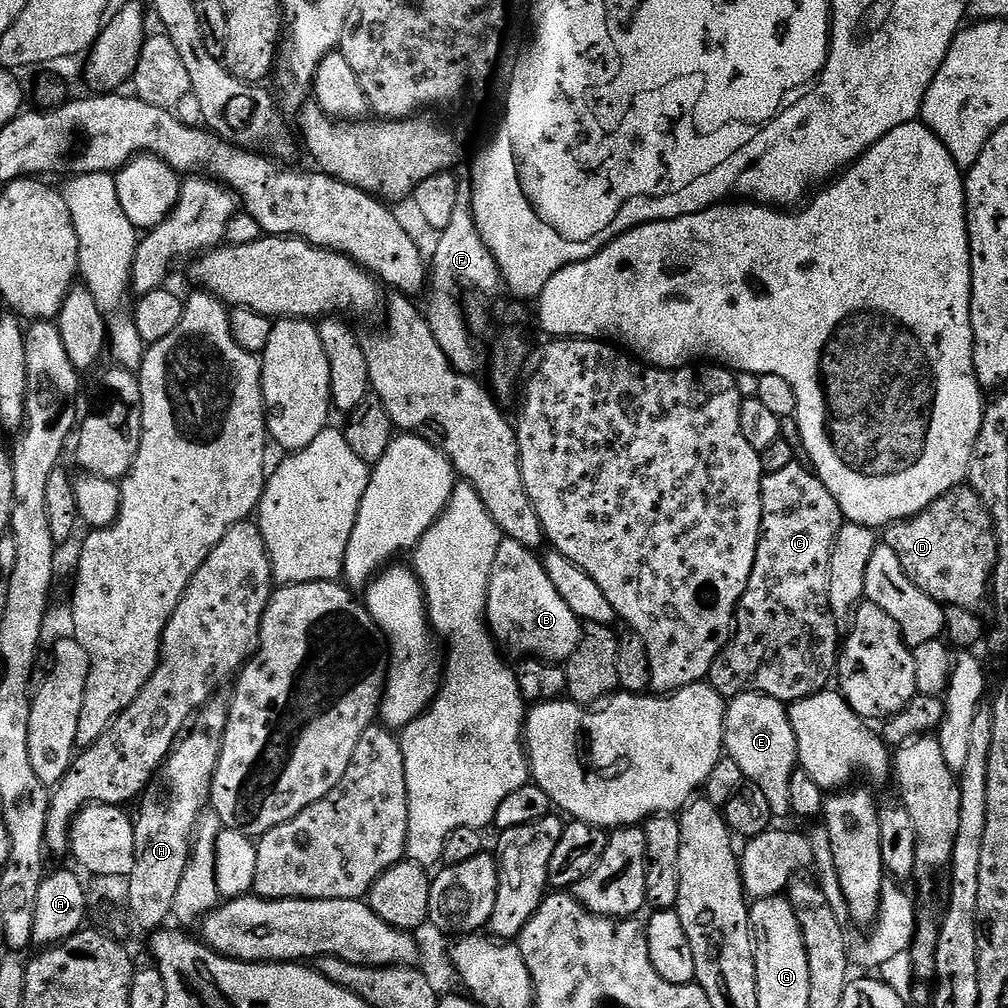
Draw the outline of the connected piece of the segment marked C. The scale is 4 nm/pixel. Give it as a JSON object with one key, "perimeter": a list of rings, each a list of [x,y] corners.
{"perimeter":[[[794,462],[790,466],[786,466],[786,470],[778,470],[778,474],[767,474],[762,482],[762,522],[760,523],[760,537],[758,538],[758,554],[754,558],[754,570],[750,570],[750,578],[744,591],[744,597],[740,599],[732,637],[728,639],[728,645],[718,654],[718,658],[708,672],[707,683],[711,684],[712,688],[718,690],[721,696],[725,698],[740,696],[744,692],[757,692],[760,696],[769,696],[785,706],[791,706],[798,700],[805,700],[814,694],[825,691],[829,687],[828,679],[831,676],[833,679],[838,668],[838,649],[842,644],[842,632],[836,629],[838,617],[834,615],[830,606],[828,570],[836,535],[846,521],[844,515],[840,513],[838,502],[834,502],[834,494],[830,494],[830,490],[826,490],[826,486],[817,478],[811,467],[801,464]]]}

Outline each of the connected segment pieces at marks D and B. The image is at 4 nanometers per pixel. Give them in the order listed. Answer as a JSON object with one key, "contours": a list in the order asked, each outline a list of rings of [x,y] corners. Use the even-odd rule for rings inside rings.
{"contours":[[[[951,488],[917,516],[888,525],[883,529],[882,543],[898,554],[906,578],[941,606],[976,610],[990,596],[998,559],[996,532],[972,488]]],[[[501,539],[488,587],[488,631],[505,653],[513,652],[516,658],[563,665],[580,644],[582,622],[562,602],[554,582],[550,582],[550,574],[546,574],[543,559],[536,555],[522,542]]]]}

